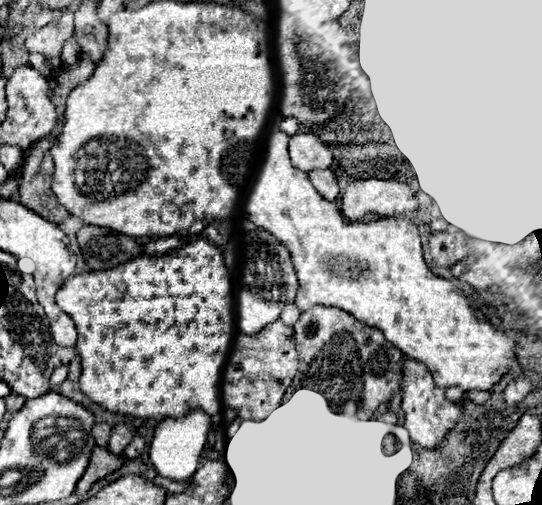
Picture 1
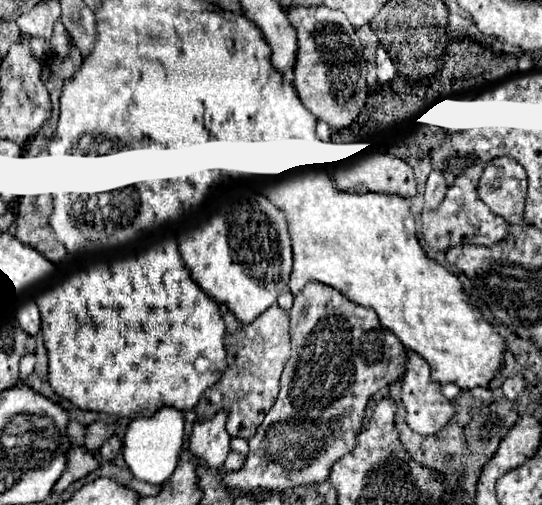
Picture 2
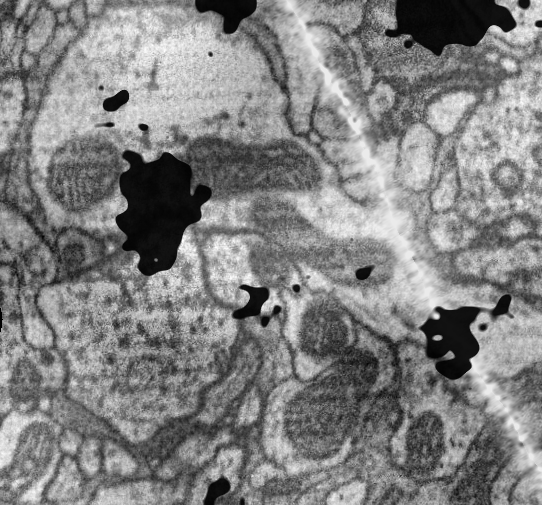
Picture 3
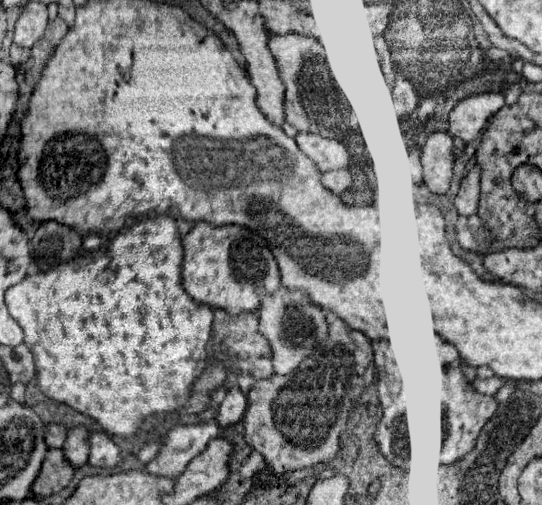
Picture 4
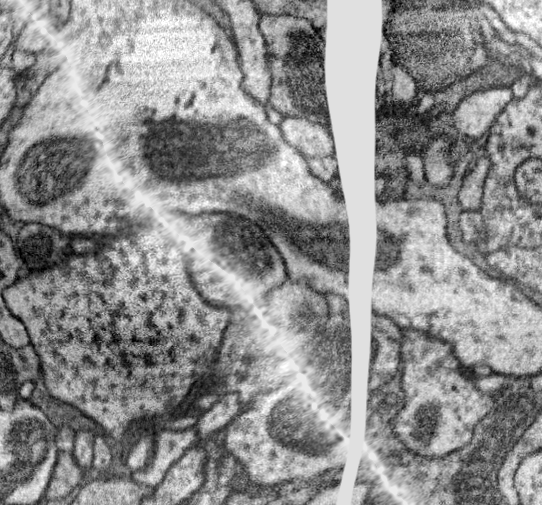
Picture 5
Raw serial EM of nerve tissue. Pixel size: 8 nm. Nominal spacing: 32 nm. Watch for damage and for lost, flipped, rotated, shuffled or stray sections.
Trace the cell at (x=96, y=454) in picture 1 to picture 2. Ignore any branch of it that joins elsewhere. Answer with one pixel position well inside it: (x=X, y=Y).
(x=79, y=464)

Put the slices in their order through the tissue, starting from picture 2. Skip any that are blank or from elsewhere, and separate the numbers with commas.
2, 1, 5, 4, 3

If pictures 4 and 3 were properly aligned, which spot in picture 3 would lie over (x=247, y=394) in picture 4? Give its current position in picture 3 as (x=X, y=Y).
(x=263, y=401)

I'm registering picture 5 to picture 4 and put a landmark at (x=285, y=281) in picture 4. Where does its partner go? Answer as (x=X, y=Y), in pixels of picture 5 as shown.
(x=289, y=268)

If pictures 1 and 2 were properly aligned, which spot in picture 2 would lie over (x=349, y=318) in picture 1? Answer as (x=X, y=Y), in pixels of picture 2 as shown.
(x=342, y=297)

